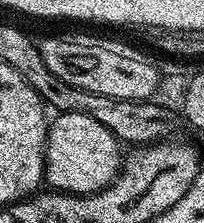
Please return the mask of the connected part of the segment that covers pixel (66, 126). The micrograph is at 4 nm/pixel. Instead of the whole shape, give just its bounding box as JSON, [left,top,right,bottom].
[44,112,121,194]

